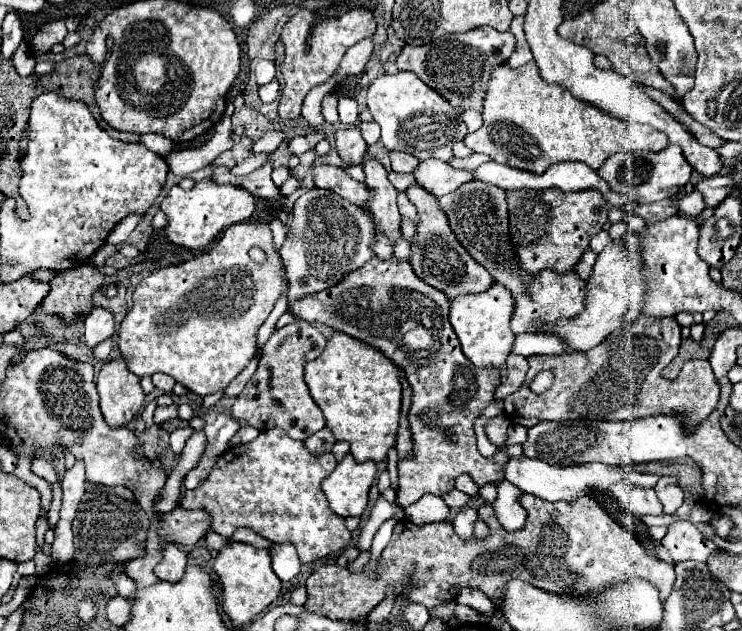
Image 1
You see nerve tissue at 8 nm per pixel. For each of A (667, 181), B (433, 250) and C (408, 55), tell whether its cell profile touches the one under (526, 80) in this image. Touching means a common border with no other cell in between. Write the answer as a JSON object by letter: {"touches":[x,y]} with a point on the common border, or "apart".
{"A":{"touches":[632,151]},"B":"apart","C":{"touches":[488,83]}}

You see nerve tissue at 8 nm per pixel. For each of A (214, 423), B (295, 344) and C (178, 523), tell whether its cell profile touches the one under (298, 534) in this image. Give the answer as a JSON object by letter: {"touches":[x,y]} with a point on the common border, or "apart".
{"A":{"touches":[209,472]},"B":{"touches":[284,432]},"C":{"touches":[199,507]}}

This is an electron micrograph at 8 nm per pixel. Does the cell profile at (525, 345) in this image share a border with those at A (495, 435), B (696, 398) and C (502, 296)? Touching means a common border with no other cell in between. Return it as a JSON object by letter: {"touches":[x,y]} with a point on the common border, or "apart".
{"A":"apart","B":{"touches":[550,354]},"C":{"touches":[513,343]}}

